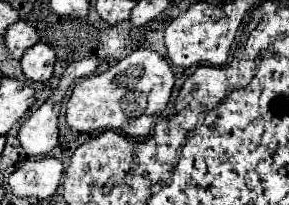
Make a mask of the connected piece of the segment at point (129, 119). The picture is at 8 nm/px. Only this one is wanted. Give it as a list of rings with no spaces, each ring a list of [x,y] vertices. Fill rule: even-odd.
[[[137,49],[105,73],[79,79],[67,101],[65,117],[69,127],[85,133],[113,129],[129,137],[147,137],[155,117],[165,111],[173,85],[175,73],[169,61],[151,49]]]

